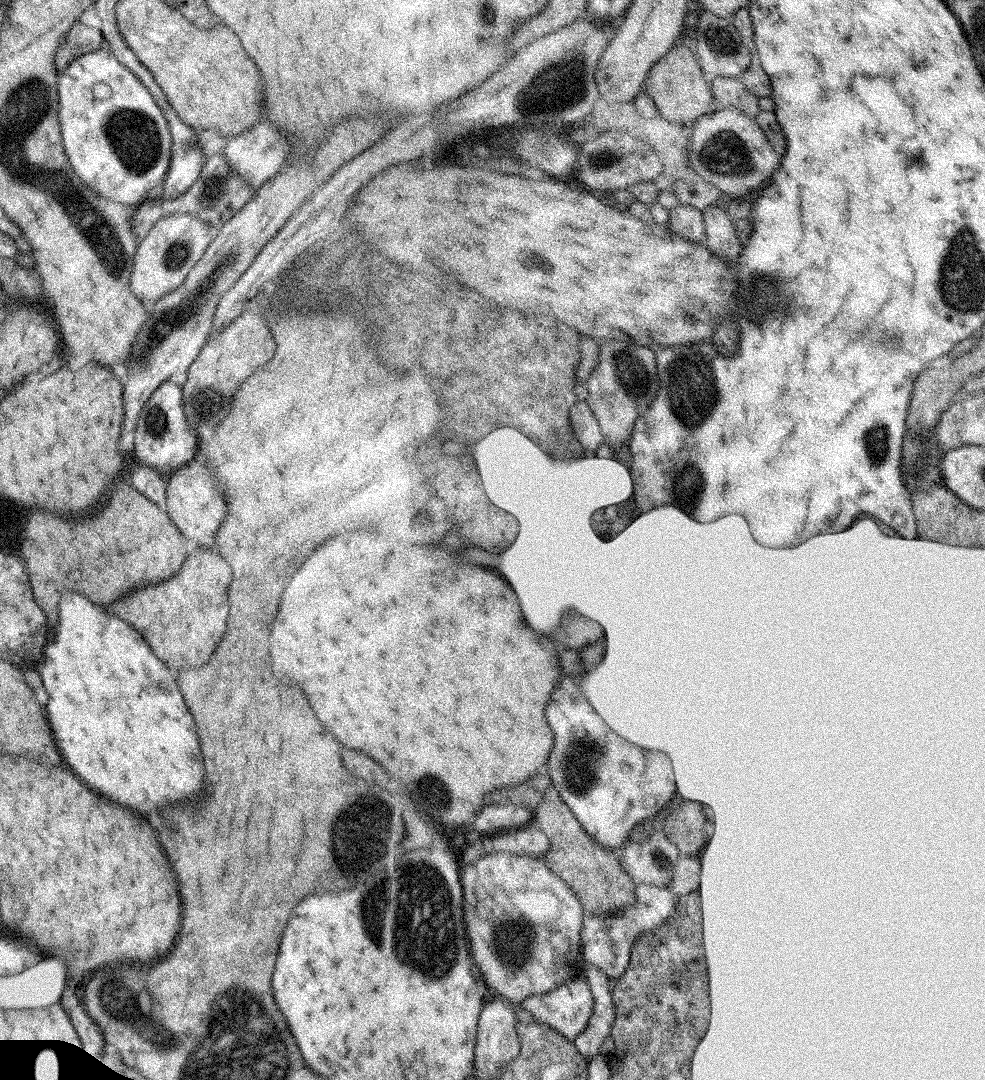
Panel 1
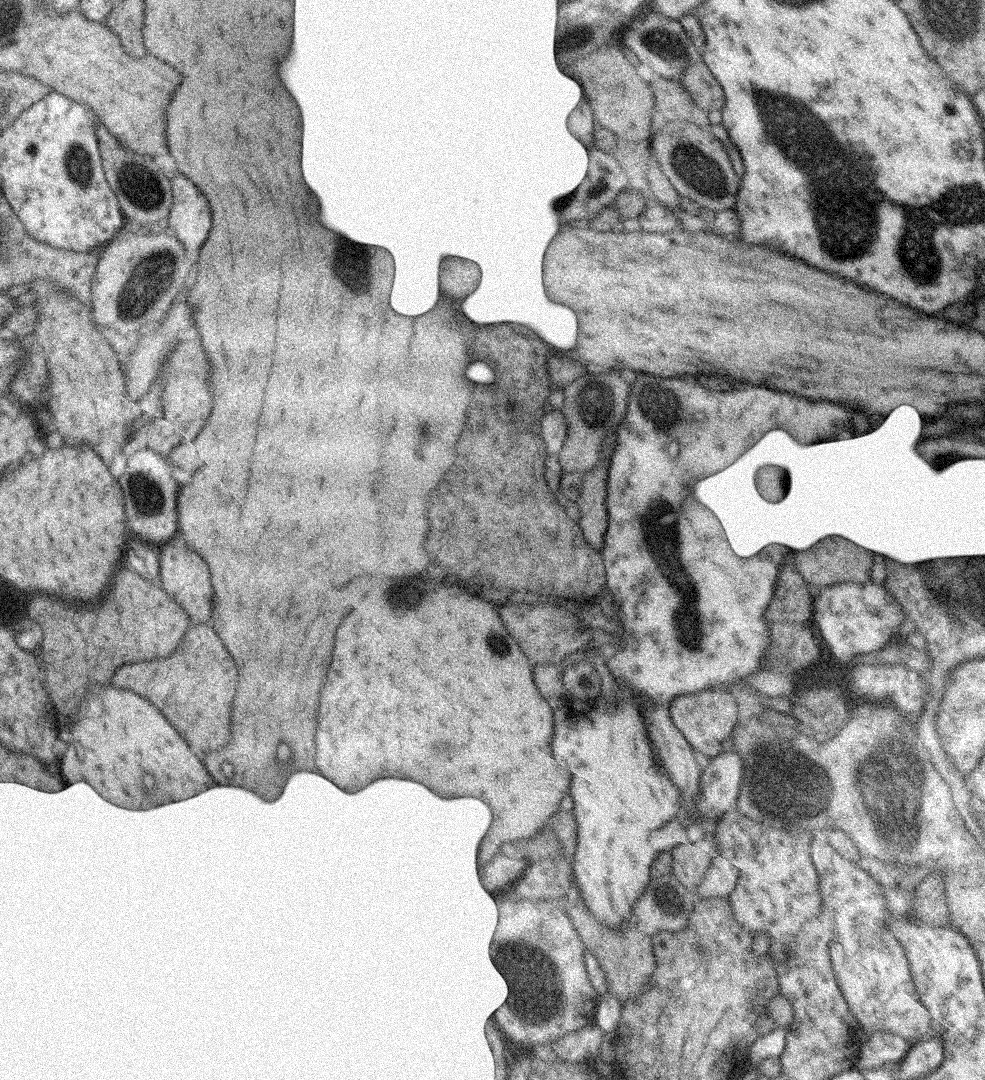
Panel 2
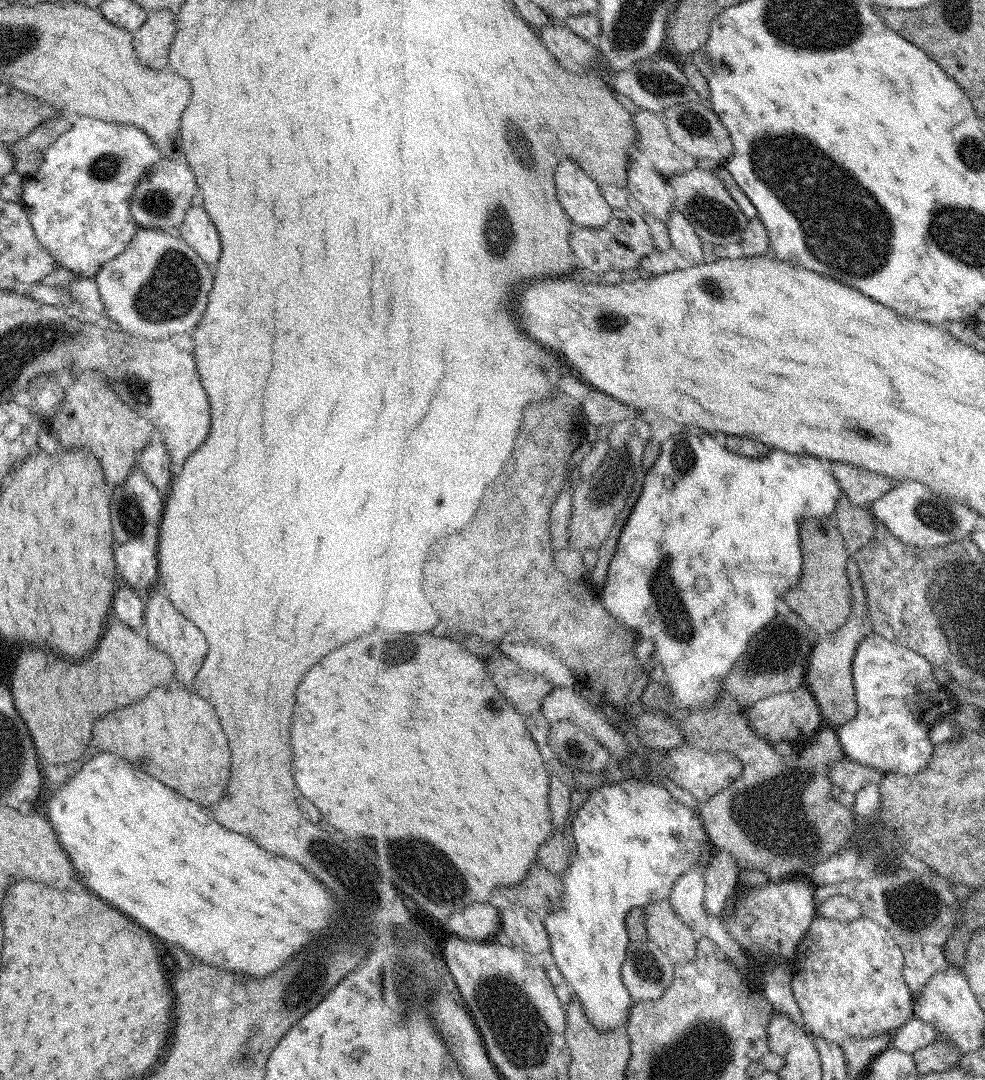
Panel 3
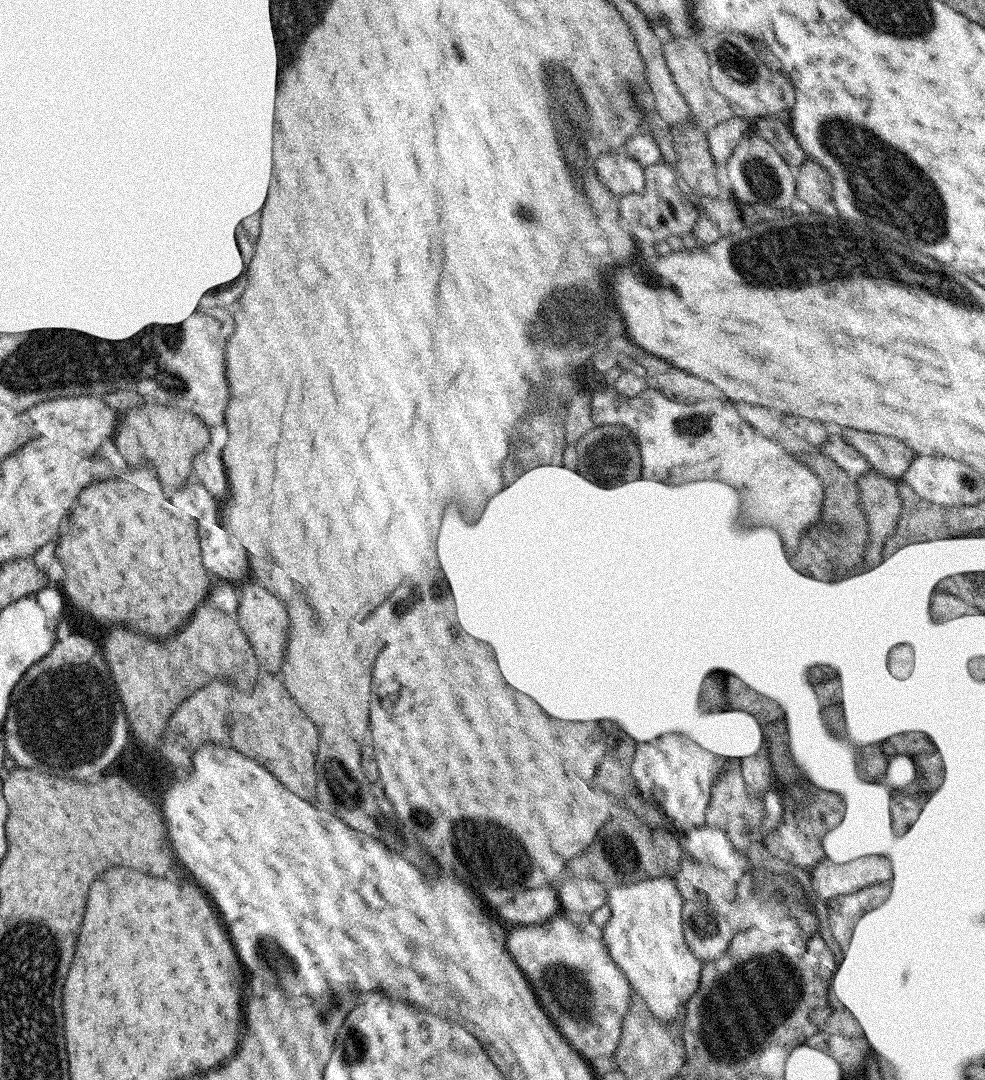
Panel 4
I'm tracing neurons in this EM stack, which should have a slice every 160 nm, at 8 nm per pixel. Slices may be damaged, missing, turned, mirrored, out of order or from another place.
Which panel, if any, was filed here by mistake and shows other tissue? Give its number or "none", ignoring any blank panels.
none

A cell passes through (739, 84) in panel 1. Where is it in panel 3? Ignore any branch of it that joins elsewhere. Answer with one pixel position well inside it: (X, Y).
(655, 143)

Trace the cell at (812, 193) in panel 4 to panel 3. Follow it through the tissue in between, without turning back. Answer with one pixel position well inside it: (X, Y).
(756, 240)

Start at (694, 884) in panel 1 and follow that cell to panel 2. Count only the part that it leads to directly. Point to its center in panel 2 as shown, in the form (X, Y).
(720, 882)

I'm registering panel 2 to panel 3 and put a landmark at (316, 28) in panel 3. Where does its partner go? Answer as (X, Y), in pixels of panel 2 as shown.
(288, 15)

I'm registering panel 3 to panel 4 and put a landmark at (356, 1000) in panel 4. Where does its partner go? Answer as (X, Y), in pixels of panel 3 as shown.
(300, 1009)

